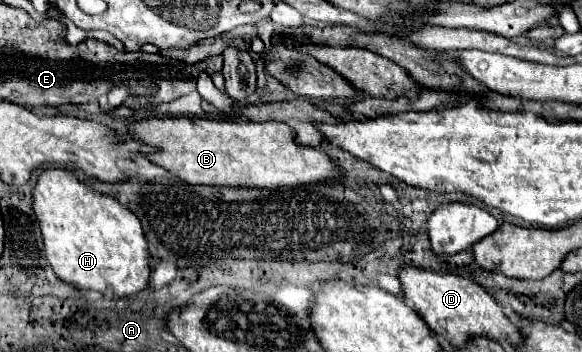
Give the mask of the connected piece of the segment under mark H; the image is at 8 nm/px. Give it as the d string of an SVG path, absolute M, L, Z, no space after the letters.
M53 168L37 178L33 212L39 218L47 260L63 282L97 292L105 292L111 286L117 298L133 296L147 288L151 268L143 228L139 218L115 198L95 192L69 170Z

